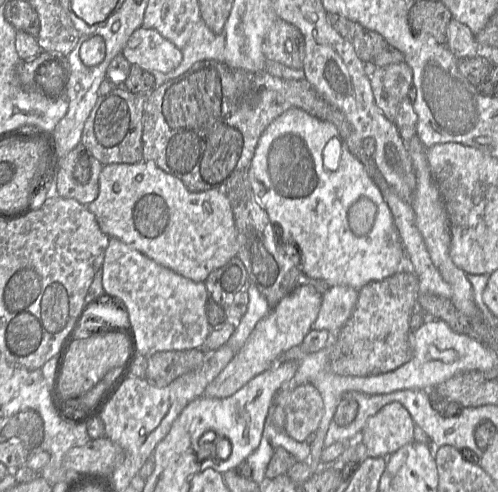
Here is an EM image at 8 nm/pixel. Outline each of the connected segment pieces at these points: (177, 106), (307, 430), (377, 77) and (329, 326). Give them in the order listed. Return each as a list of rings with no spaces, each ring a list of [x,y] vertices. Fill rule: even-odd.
[[[217,60],[195,63],[180,76],[170,79],[154,89],[145,98],[143,113],[143,159],[155,163],[161,170],[179,178],[192,192],[223,190],[240,171],[248,169],[260,137],[267,127],[291,108],[299,108],[308,114],[335,125],[349,151],[363,164],[370,178],[382,195],[387,195],[387,182],[377,173],[373,157],[368,156],[361,139],[345,115],[331,105],[306,80],[286,80],[267,71],[250,72],[229,66]]]
[[[310,384],[298,385],[289,394],[285,406],[284,432],[298,442],[316,432],[324,414],[319,391]]]
[[[405,62],[375,67],[369,78],[376,105],[395,122],[399,104],[412,88],[412,69]]]
[[[343,285],[331,286],[322,295],[320,310],[312,329],[337,334],[351,317],[357,299],[358,290]]]

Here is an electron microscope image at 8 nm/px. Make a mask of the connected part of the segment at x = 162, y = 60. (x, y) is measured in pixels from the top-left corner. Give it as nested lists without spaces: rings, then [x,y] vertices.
[[[138,28],[121,53],[132,65],[148,72],[168,73],[176,69],[182,52],[154,29]]]

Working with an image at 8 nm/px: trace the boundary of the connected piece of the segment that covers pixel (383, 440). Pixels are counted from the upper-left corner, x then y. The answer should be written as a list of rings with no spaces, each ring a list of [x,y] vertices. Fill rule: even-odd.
[[[391,402],[367,420],[356,441],[365,446],[367,457],[387,459],[414,441],[414,427],[409,411],[402,404]]]

